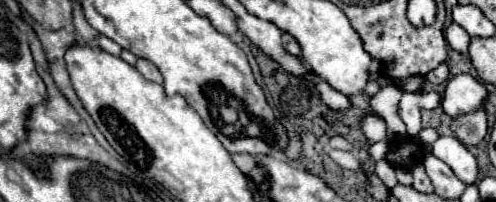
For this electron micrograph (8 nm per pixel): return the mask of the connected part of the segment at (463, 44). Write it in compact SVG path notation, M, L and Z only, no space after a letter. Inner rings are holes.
M450 23L450 25L448 25L448 29L446 29L446 41L448 41L448 45L450 45L454 51L458 51L460 55L468 55L470 37L468 37L468 33L466 33L460 25L456 25L456 23Z

